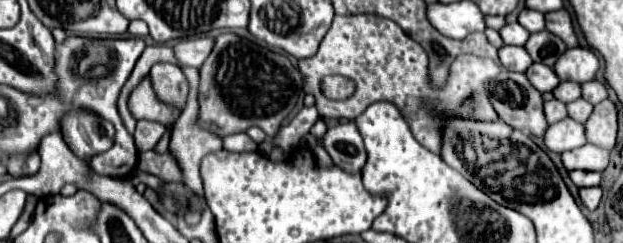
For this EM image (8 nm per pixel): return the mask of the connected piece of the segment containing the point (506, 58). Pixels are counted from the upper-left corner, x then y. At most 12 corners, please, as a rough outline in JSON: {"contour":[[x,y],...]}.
{"contour":[[503,46],[501,66],[525,72],[533,64],[523,46]]}

